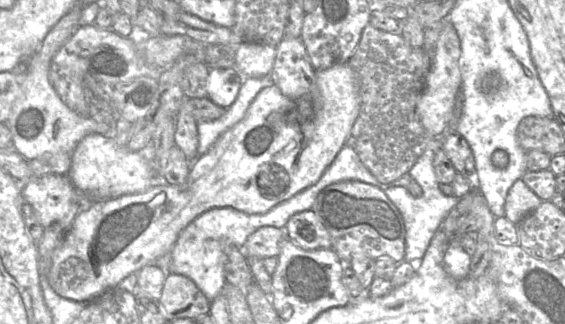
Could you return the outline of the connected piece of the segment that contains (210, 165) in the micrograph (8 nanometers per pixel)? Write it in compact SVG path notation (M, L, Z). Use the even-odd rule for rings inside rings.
M348 63L318 70L316 87L307 95L292 99L272 85L253 100L245 116L225 131L214 145L191 164L186 183L154 186L146 191L95 201L81 210L61 244L55 249L47 279L54 291L69 300L89 303L118 287L129 274L169 253L181 232L199 215L212 208L233 208L246 214L264 214L314 185L347 143L360 112L359 87Z

